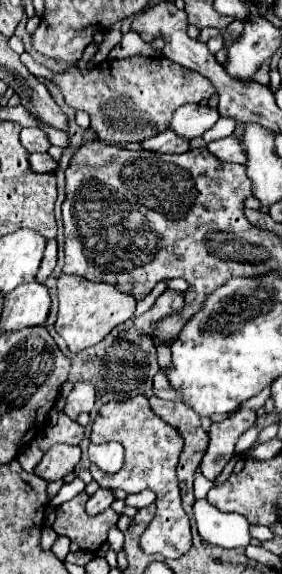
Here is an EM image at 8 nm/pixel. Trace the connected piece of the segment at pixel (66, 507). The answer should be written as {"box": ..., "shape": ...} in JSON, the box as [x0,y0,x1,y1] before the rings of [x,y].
{"box":[52,491,120,553],"shape":[[[82,491],[72,501],[62,503],[56,509],[56,521],[52,527],[58,535],[70,537],[82,551],[96,553],[106,541],[110,525],[114,525],[120,515],[114,509],[106,509],[94,517],[88,515],[84,509],[88,497],[90,495]]]}

